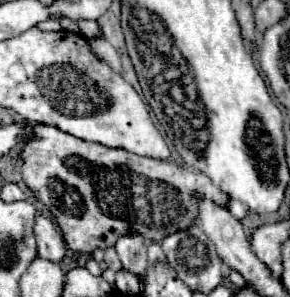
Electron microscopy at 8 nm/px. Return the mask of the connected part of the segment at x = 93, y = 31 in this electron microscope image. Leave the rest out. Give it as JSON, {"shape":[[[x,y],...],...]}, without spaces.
{"shape":[[[78,20],[78,26],[80,26],[80,32],[84,34],[84,36],[100,36],[102,32],[100,32],[100,28],[98,28],[98,24],[94,22],[94,20]]]}

